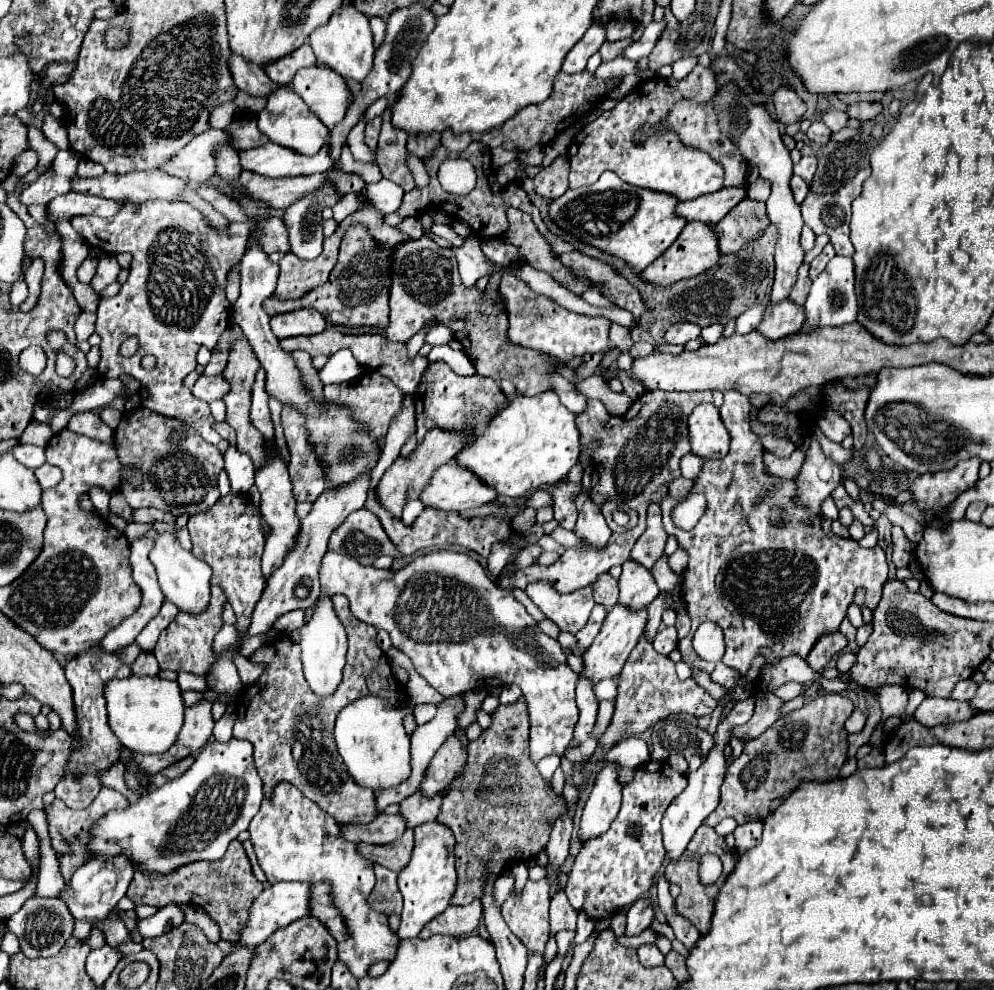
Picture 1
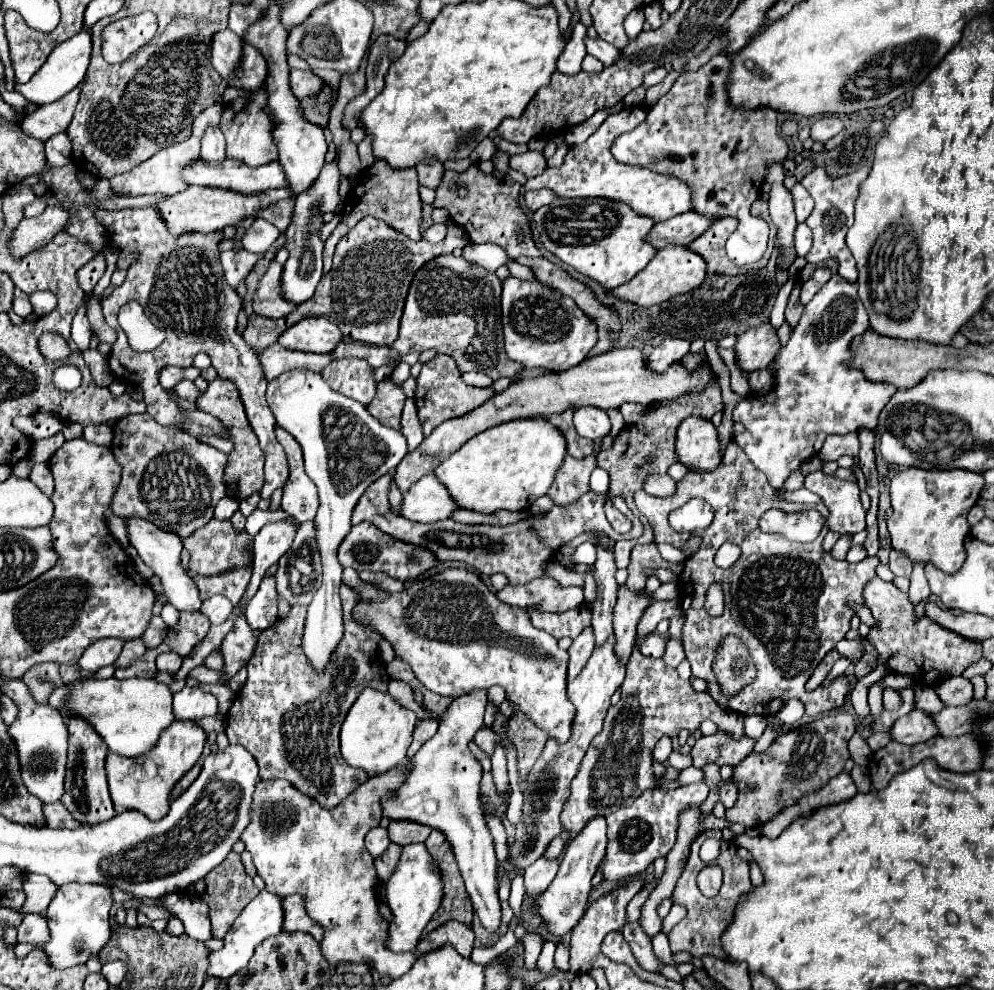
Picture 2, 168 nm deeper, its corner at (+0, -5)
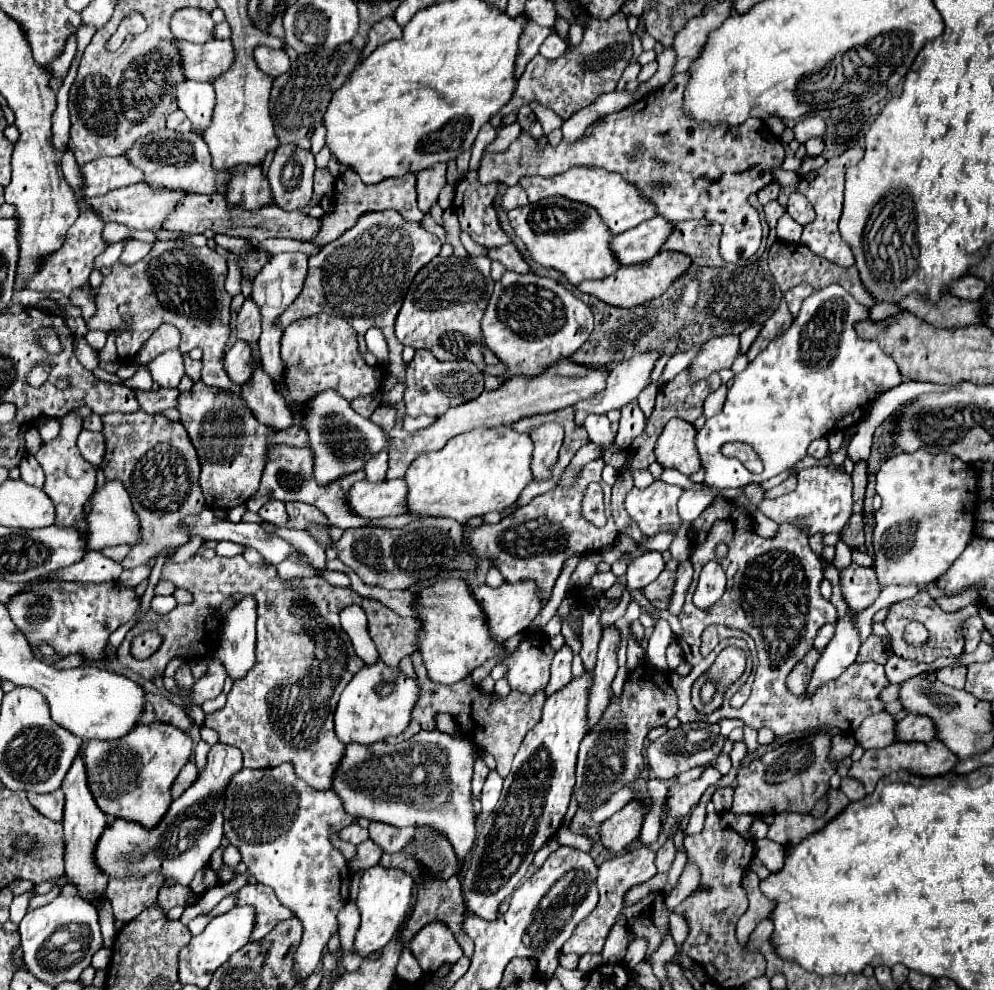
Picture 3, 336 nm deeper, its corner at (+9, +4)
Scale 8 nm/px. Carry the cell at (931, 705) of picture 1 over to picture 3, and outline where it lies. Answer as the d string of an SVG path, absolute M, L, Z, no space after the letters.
M880 711L862 721L854 731L854 739L862 749L882 749L894 743L894 719L886 711Z

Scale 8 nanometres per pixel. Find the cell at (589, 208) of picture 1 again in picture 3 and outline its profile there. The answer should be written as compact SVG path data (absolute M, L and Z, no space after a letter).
M542 199L542 203L528 203L526 207L508 211L508 221L514 233L526 245L530 257L542 267L560 271L572 285L578 285L586 279L610 277L618 269L618 261L614 259L614 255L610 255L610 247L608 247L608 241L612 239L610 231L606 231L606 227L602 227L602 219L598 219L598 215L590 211L590 207L582 207L582 203L570 203L566 199Z

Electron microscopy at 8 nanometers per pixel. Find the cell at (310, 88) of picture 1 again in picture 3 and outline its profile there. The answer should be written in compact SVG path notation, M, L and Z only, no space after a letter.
M266 45L254 47L254 61L270 77L278 77L280 73L290 69L288 55L282 49L272 49Z

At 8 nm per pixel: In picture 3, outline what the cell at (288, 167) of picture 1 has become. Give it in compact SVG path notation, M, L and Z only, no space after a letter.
M170 129L154 131L146 137L136 139L132 149L128 149L124 157L144 173L144 183L150 189L212 195L214 191L220 191L220 189L224 191L226 183L230 181L230 171L216 173L212 169L208 145L194 131L188 131L188 133L178 133L178 131L170 131Z

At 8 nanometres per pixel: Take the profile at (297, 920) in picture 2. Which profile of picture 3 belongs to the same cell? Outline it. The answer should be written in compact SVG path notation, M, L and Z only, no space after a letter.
M248 883L236 893L236 897L238 897L236 905L252 905L256 911L250 941L260 941L264 935L268 935L274 929L278 921L292 917L292 911L288 911L288 907L282 907L274 891L270 891L270 887L266 885Z

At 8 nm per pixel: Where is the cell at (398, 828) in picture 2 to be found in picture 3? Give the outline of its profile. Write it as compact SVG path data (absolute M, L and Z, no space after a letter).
M370 823L368 827L370 839L384 851L384 853L398 853L404 849L404 845L408 845L410 835L414 835L414 831L408 829L398 829L392 825L384 825L384 823Z

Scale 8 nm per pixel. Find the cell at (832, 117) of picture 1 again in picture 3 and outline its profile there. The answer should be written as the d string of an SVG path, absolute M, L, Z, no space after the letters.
M806 115L792 127L792 131L794 131L794 139L800 145L804 145L810 137L820 137L826 131L826 121L818 115Z

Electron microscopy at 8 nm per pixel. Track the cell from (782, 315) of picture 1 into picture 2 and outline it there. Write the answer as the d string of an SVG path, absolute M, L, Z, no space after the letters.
M763 322L739 336L735 344L737 366L747 372L767 368L779 348L781 342L777 338L777 330L771 326L771 322Z

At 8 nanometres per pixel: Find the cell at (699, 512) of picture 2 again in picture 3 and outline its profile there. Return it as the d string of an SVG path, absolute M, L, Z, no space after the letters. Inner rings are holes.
M830 285L822 291L814 291L804 301L792 327L770 341L766 351L734 377L722 413L706 419L706 425L696 433L696 451L706 471L704 485L708 489L682 493L678 501L680 527L674 545L669 548L674 559L683 562L689 558L686 556L690 553L690 539L679 536L687 535L692 521L700 517L722 489L760 483L790 469L806 455L814 439L826 437L830 431L850 429L862 421L874 399L902 383L894 359L888 357L876 341L858 339L854 323L866 317L868 307L856 303L842 287ZM728 441L752 445L764 461L764 473L754 475L740 465L738 459L722 455L722 445Z

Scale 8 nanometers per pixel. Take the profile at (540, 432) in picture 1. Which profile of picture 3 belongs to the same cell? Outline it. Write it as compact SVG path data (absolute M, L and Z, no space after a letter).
M506 425L478 429L450 439L444 449L420 455L408 467L404 475L408 485L408 513L418 517L450 517L460 525L468 525L472 517L510 507L532 481L532 449L534 445L526 433L516 433Z

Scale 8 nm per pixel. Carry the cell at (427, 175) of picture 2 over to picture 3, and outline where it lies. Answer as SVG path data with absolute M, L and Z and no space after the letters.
M436 163L426 171L416 173L418 179L418 207L422 213L428 213L438 201L440 189L446 185L446 163Z

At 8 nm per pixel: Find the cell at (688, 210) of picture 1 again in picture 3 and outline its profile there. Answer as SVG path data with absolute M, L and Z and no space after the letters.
M652 217L622 235L614 235L610 239L610 251L620 265L648 263L660 251L666 235L670 235L670 227L672 223L666 223L666 219Z

